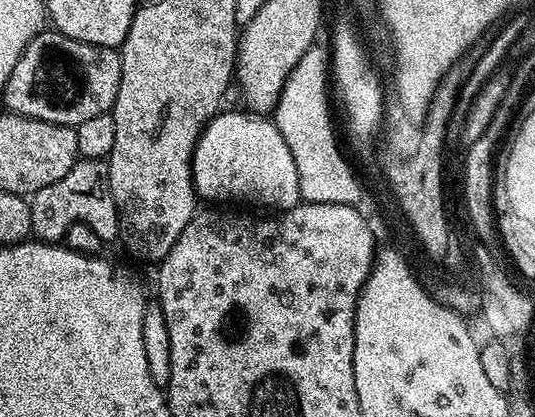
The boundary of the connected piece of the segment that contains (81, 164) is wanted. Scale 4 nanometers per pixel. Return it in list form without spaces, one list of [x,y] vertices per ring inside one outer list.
[[[79,159],[65,175],[65,179],[57,179],[49,183],[49,187],[41,187],[41,191],[30,194],[31,232],[44,243],[59,243],[66,238],[69,227],[80,221],[93,231],[104,243],[114,242],[119,235],[119,216],[115,200],[109,187],[107,162],[103,159]]]

